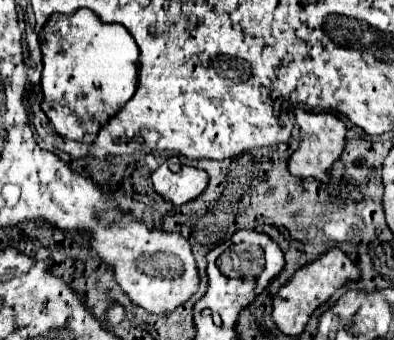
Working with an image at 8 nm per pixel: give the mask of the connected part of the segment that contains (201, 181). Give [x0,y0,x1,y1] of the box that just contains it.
[152,157,208,205]

